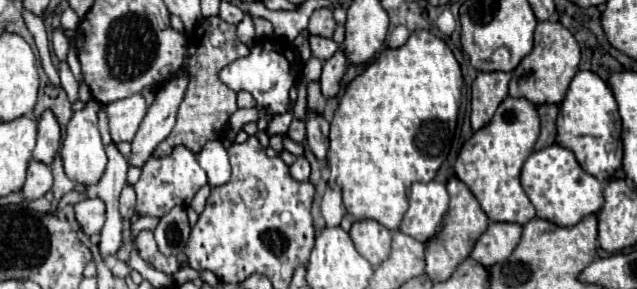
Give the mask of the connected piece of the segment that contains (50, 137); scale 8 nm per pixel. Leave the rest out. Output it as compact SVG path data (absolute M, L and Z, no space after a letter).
M44 110L42 118L38 120L38 142L34 148L34 158L50 166L58 148L60 148L58 120L56 120L52 110Z

